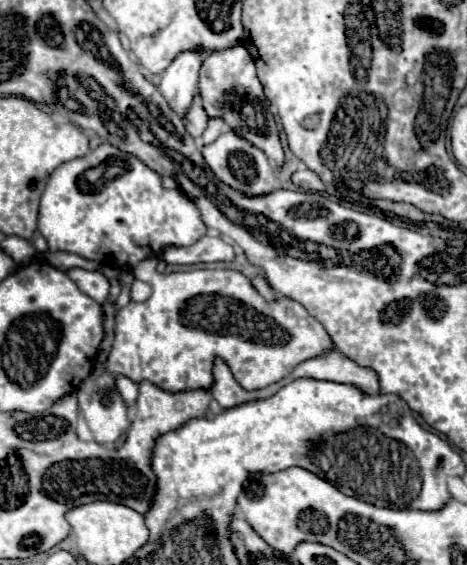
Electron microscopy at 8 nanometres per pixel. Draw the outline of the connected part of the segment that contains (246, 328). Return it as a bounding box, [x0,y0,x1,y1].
[108,258,334,392]

